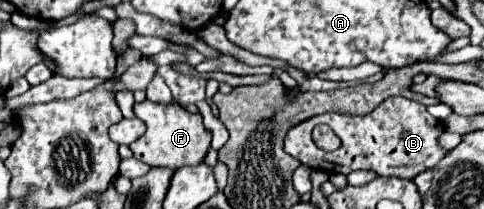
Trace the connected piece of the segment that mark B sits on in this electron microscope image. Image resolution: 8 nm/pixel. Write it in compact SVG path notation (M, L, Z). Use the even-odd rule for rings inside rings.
M389 97L365 117L325 113L301 121L299 125L291 127L291 131L287 133L285 151L295 159L299 159L303 165L327 173L347 175L357 169L371 169L383 177L413 179L417 173L431 169L447 153L437 145L437 137L441 135L441 131L443 131L441 121L429 115L425 105L411 101L407 97ZM317 123L327 123L337 133L337 137L341 139L339 149L323 151L313 143L311 131Z

